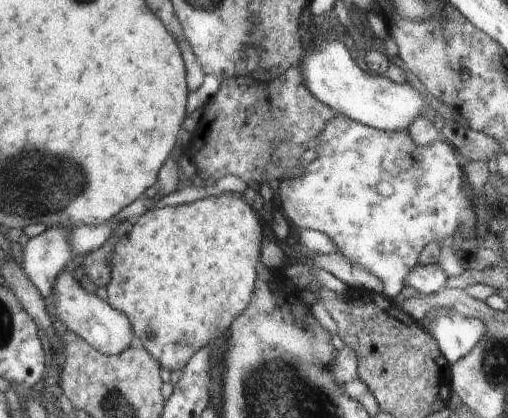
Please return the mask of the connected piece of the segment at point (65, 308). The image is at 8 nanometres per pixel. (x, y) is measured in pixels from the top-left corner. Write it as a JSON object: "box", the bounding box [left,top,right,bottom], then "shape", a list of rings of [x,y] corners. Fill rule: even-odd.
{"box":[51,272,135,354],"shape":[[[63,272],[55,278],[53,282],[54,300],[51,308],[52,314],[59,317],[65,324],[67,331],[78,334],[89,346],[93,346],[95,350],[99,350],[101,354],[121,354],[125,352],[129,346],[135,344],[133,340],[133,332],[131,332],[131,324],[127,320],[127,316],[115,308],[111,308],[107,301],[93,292],[87,292],[81,284],[76,273]]]}

